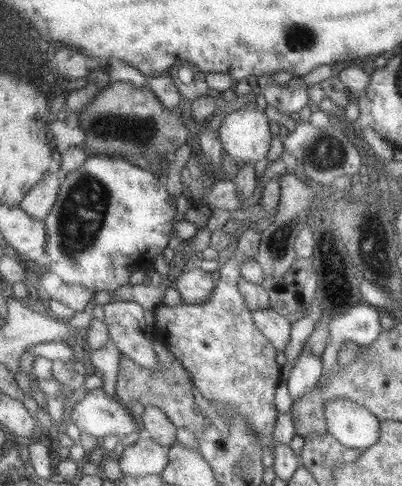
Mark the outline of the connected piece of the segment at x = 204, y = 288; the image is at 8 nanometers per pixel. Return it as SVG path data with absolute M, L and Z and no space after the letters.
M193 268L188 272L183 270L183 274L175 280L173 287L178 290L182 303L200 304L209 299L215 284L211 274L200 268Z

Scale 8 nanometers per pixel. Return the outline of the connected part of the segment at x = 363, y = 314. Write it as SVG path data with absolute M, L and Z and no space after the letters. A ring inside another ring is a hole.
M366 303L351 306L344 314L328 320L327 324L330 342L320 355L321 374L315 384L317 389L323 387L325 380L328 383L327 373L329 370L338 367L337 353L343 343L350 341L364 347L374 342L382 332L377 310Z

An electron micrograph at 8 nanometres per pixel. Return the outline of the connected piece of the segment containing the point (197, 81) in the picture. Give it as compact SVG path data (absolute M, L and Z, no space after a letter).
M177 60L170 66L170 78L175 83L177 92L187 100L192 101L207 94L206 74L200 72L194 64L185 60Z

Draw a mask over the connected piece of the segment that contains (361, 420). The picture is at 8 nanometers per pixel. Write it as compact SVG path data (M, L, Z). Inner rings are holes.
M327 398L324 416L327 433L347 448L364 450L379 438L378 419L351 400Z

